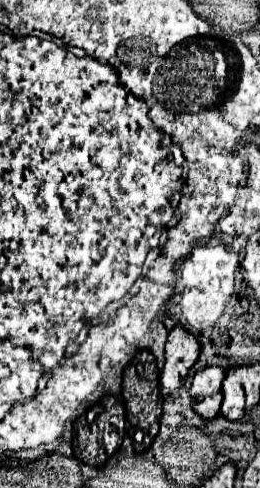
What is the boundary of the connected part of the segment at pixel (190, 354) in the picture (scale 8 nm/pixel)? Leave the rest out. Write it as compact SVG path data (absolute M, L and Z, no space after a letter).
M180 326L170 332L166 342L166 364L160 374L160 384L166 394L172 394L184 386L184 378L196 364L198 352L200 344L190 332Z

